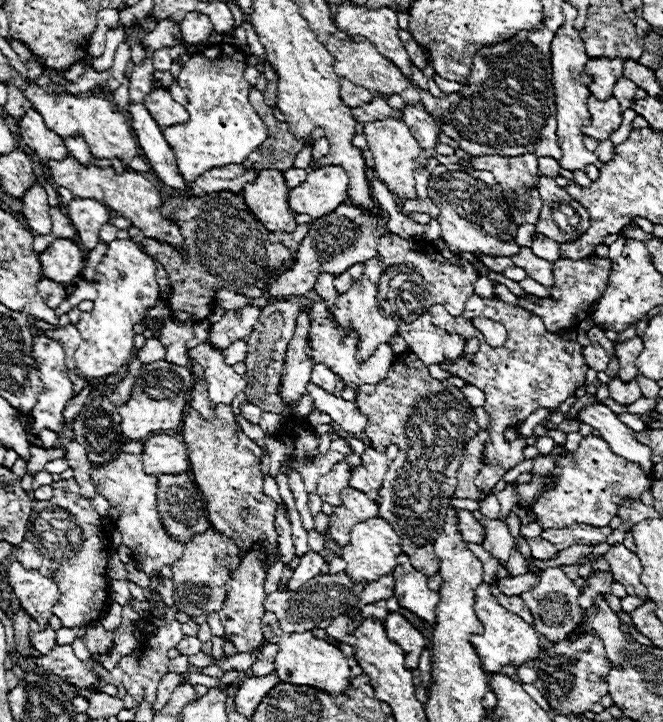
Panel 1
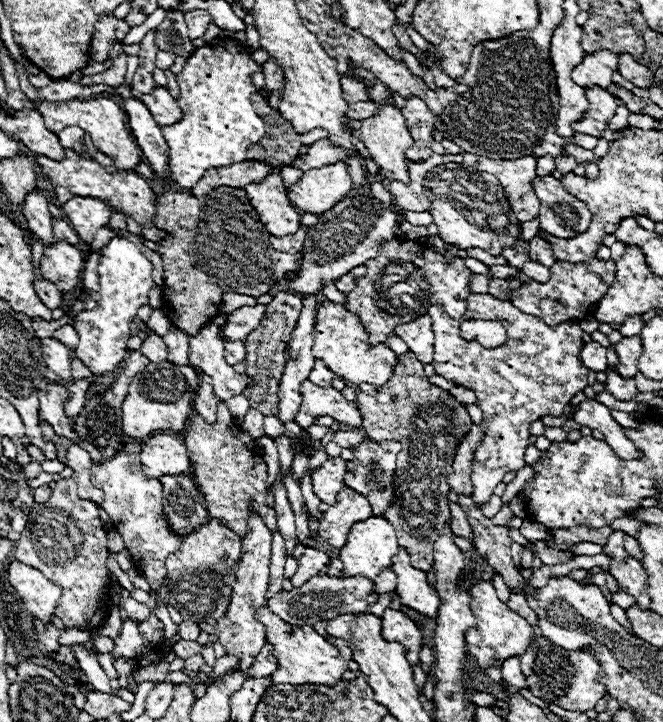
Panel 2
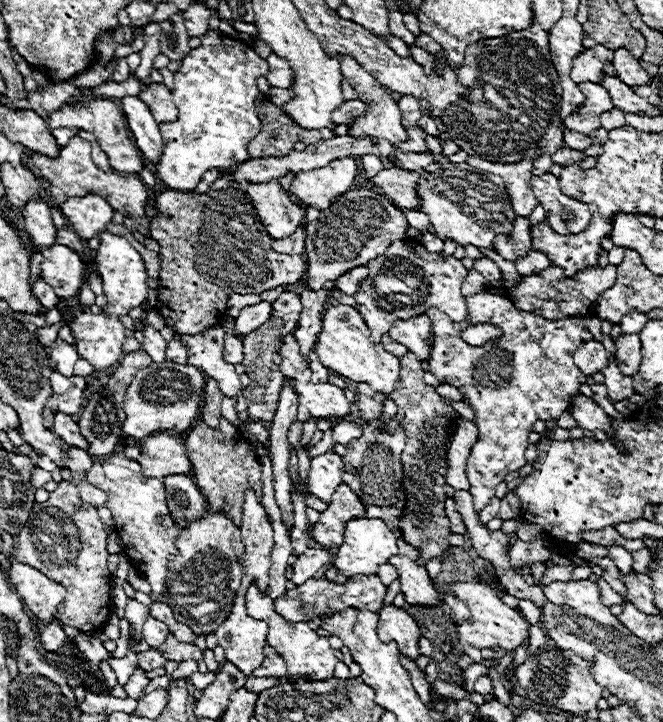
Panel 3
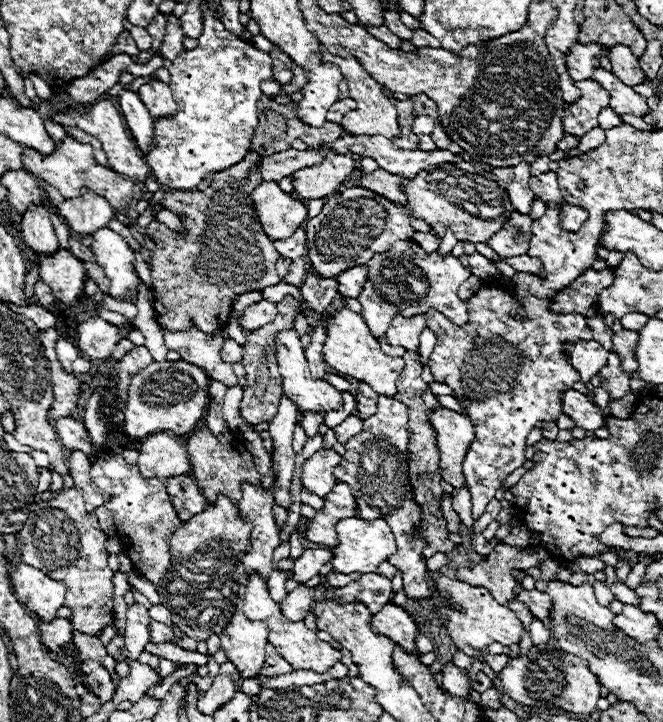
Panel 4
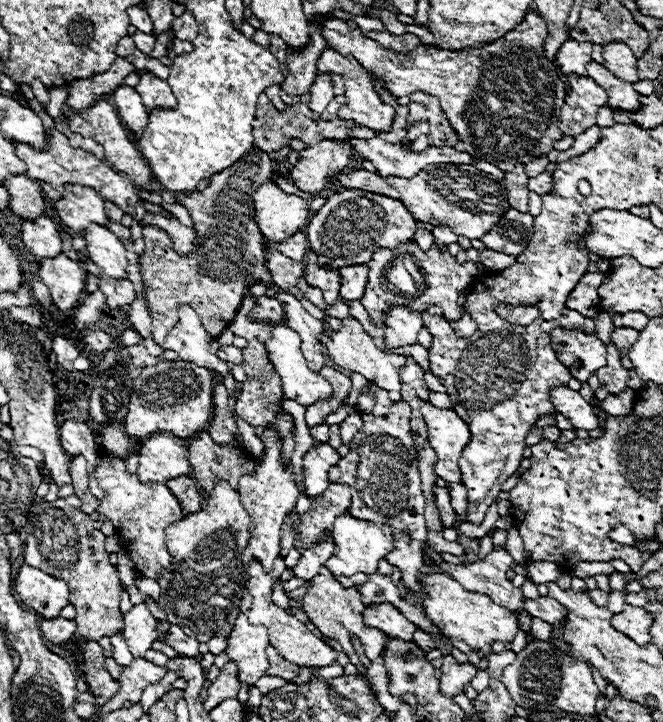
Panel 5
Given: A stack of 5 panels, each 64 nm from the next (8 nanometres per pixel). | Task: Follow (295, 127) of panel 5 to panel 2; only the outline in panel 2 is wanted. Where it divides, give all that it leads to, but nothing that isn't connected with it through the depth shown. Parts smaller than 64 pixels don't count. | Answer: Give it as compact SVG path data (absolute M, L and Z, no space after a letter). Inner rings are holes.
M252 94L252 106L258 116L266 122L266 138L258 142L258 146L250 148L248 160L260 160L270 166L290 166L300 150L300 146L310 146L316 140L328 138L328 132L322 128L314 128L308 134L296 134L278 110L270 108L262 94Z

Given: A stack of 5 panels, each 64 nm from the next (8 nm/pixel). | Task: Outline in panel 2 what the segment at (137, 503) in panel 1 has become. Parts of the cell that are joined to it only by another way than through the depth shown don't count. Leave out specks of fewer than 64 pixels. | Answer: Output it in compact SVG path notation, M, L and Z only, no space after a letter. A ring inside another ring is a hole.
M118 452L114 458L92 466L92 484L104 492L102 508L112 518L116 530L120 532L124 546L130 550L134 566L146 576L150 586L158 590L166 574L166 558L176 552L182 538L174 534L162 512L162 484L156 478L146 478L140 468L140 456Z

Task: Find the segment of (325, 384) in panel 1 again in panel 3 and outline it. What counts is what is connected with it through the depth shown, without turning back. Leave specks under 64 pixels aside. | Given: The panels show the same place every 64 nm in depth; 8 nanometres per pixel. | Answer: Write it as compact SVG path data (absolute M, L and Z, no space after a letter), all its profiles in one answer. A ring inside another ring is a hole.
M310 352L310 372L312 372L312 382L328 382L328 378L330 378L330 370L322 364L322 362L318 362L318 356L314 354L314 352Z

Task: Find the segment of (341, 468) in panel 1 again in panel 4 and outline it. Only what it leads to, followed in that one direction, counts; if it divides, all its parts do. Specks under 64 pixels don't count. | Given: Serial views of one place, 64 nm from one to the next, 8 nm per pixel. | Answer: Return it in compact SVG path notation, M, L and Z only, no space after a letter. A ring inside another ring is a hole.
M320 450L310 456L302 464L304 488L320 498L328 496L330 490L338 484L338 480L334 478L334 468L338 466L338 462L342 462L342 456L334 450Z

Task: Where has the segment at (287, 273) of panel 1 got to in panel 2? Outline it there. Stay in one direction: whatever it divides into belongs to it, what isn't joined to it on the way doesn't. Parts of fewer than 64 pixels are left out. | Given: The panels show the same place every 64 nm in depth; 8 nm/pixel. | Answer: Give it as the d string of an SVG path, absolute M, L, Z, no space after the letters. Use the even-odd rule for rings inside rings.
M346 196L334 210L318 216L318 222L308 226L302 246L302 262L298 272L286 280L286 288L300 294L316 294L326 280L338 280L352 268L376 258L384 240L398 238L402 232L396 228L396 214L372 196Z

